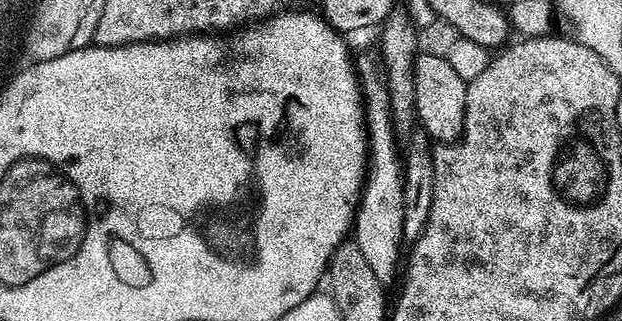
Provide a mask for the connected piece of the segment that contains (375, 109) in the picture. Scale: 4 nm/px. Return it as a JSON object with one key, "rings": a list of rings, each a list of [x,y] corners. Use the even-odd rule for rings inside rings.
{"rings":[[[372,59],[359,60],[358,78],[362,84],[362,102],[366,108],[366,126],[368,128],[368,146],[370,148],[370,162],[366,167],[366,178],[364,189],[356,208],[354,220],[354,242],[358,249],[366,256],[366,261],[370,269],[374,269],[374,277],[385,285],[391,284],[390,281],[396,275],[396,270],[401,270],[402,255],[400,259],[400,246],[406,243],[402,233],[402,189],[404,188],[404,169],[402,166],[402,155],[396,152],[396,142],[398,136],[392,121],[392,106],[388,100],[388,89],[385,80],[382,78],[381,68]]]}

